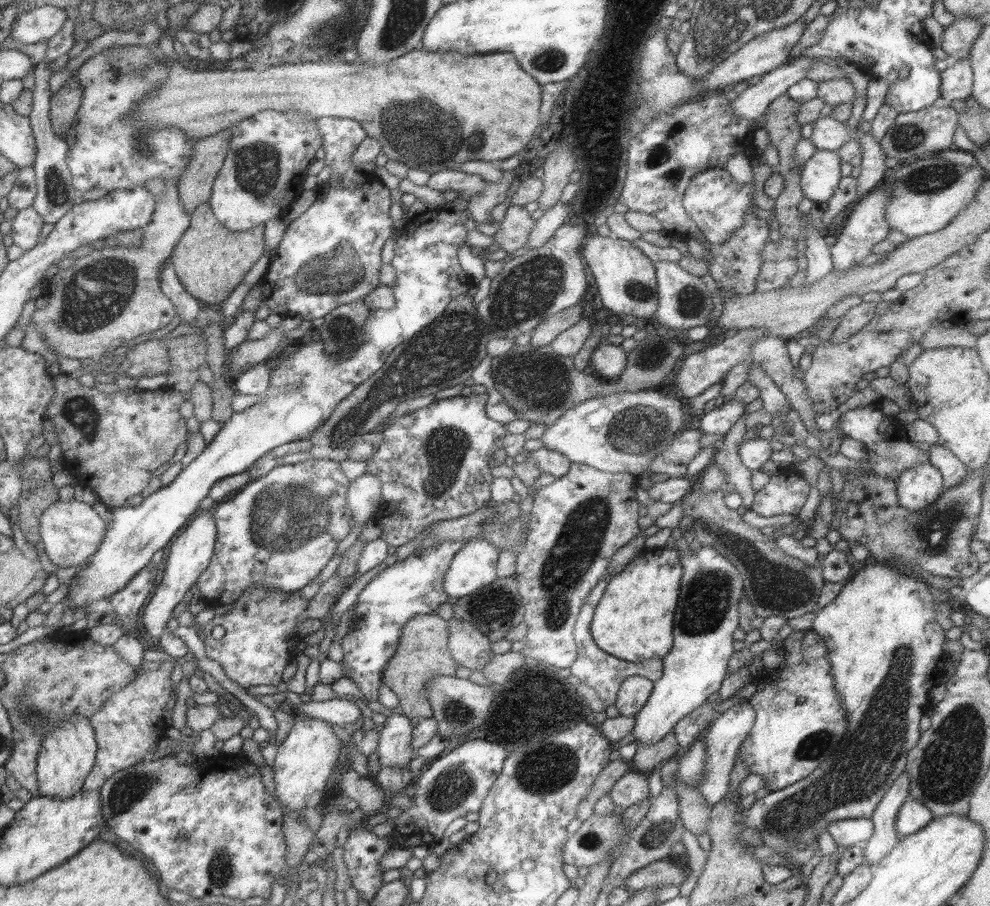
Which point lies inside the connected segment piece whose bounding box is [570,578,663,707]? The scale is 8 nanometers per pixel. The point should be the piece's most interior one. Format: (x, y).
(604, 673)

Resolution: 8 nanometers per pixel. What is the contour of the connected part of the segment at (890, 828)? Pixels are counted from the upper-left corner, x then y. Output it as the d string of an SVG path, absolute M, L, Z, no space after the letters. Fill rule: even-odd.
M906 772L898 775L887 792L880 798L871 815L872 835L861 845L864 862L879 862L901 839L895 828L897 812L908 797L909 777Z

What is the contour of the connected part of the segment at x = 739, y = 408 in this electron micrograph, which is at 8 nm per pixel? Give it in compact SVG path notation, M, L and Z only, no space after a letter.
M734 399L718 404L699 418L698 429L702 434L722 434L736 427L743 414L744 404Z

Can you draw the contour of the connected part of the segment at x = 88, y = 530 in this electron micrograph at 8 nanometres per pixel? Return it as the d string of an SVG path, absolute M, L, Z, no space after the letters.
M71 499L50 504L39 517L39 540L43 552L54 565L68 568L80 565L93 557L105 537L106 524L91 505Z

